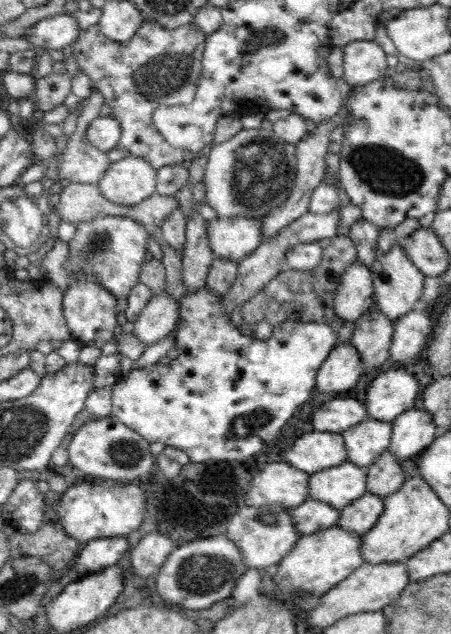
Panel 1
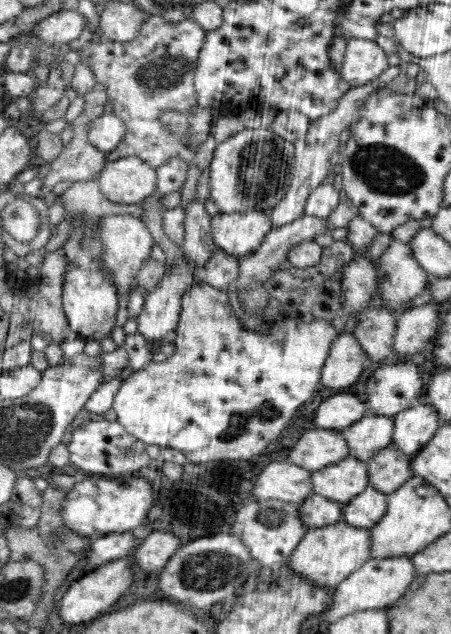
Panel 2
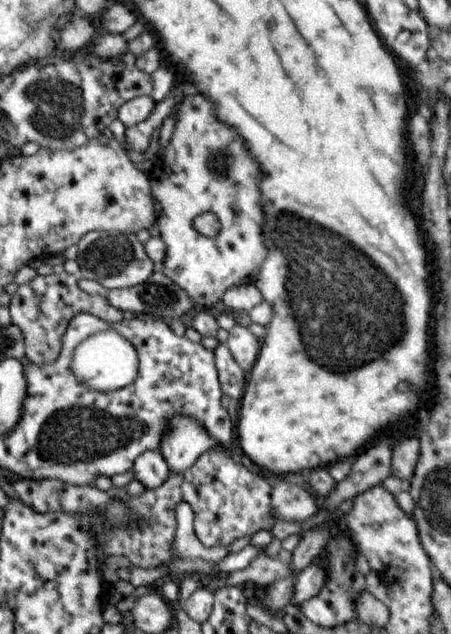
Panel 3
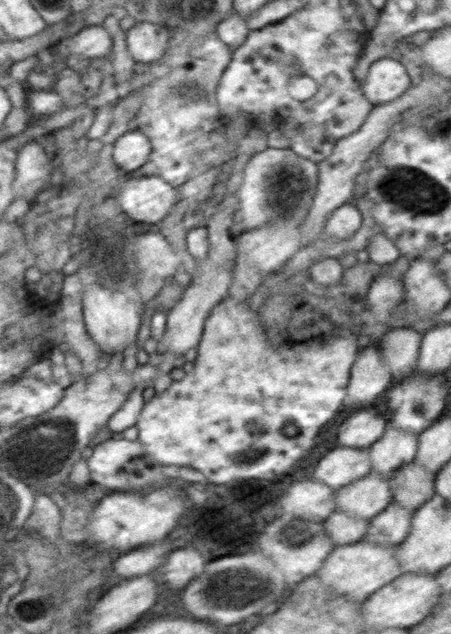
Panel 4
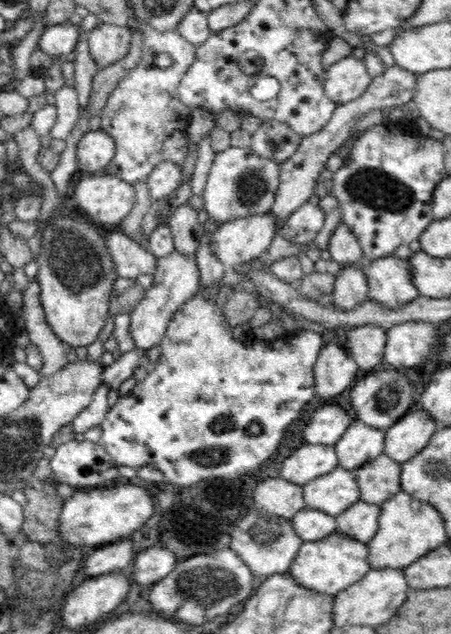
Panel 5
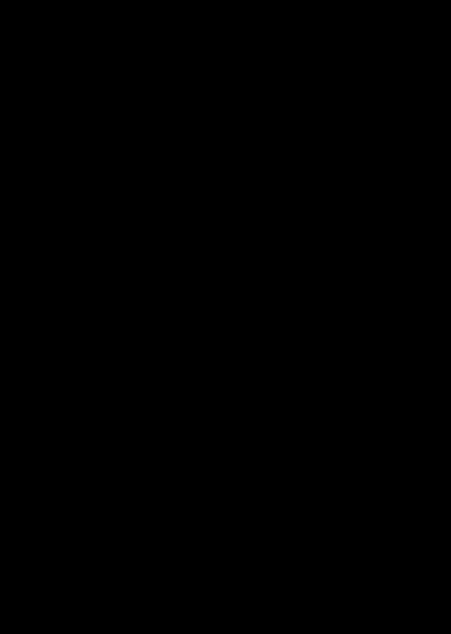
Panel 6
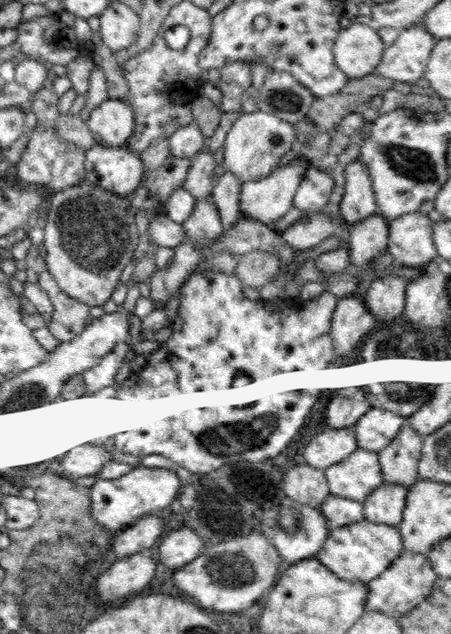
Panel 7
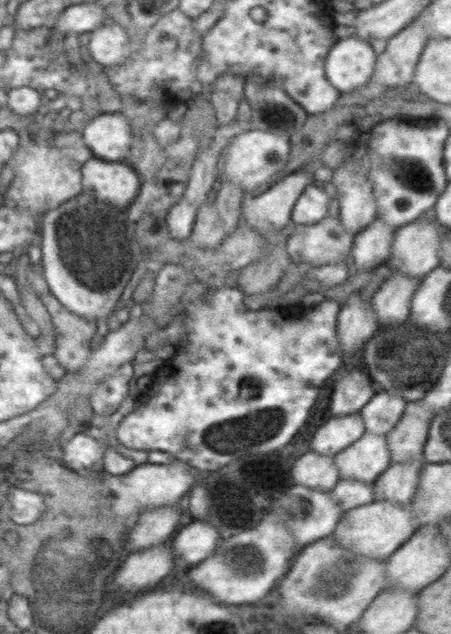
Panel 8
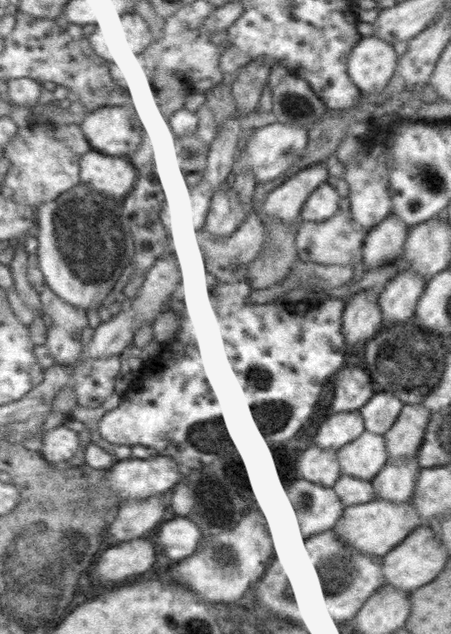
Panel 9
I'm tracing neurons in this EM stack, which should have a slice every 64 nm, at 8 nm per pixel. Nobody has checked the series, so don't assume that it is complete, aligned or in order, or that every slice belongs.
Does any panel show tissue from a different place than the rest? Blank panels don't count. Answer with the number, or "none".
3

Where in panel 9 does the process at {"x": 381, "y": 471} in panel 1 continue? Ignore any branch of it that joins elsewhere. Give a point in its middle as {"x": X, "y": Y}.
{"x": 404, "y": 438}

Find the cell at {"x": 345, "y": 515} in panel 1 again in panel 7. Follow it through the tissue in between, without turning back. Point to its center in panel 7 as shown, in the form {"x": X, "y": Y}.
{"x": 386, "y": 505}

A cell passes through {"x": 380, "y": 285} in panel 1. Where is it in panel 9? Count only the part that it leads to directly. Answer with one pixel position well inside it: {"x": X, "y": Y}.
{"x": 430, "y": 249}

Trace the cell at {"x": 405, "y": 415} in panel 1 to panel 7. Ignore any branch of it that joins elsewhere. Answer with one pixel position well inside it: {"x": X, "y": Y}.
{"x": 448, "y": 399}

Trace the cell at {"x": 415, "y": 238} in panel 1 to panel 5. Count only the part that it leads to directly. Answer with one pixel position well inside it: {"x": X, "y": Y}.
{"x": 435, "y": 277}

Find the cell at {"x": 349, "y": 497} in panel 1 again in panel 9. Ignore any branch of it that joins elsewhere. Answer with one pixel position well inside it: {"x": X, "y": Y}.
{"x": 363, "y": 458}

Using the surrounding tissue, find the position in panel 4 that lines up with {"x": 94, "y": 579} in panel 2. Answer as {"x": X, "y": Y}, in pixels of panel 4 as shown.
{"x": 114, "y": 598}

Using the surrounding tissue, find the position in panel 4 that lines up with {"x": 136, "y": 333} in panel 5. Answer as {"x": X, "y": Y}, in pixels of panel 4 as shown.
{"x": 173, "y": 332}

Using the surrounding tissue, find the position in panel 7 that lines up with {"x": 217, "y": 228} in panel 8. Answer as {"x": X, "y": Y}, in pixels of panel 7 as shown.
{"x": 218, "y": 212}

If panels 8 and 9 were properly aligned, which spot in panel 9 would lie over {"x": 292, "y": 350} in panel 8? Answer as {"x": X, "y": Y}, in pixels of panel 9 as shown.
{"x": 297, "y": 346}

